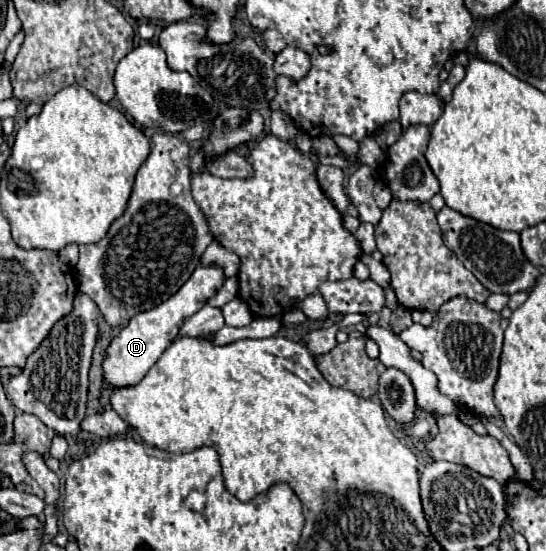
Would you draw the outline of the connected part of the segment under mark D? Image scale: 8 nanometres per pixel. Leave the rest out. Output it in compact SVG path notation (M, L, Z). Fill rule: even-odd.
M196 267L196 271L190 275L190 279L178 289L176 295L172 295L168 301L156 305L150 311L136 313L130 323L120 329L116 337L112 337L106 359L102 361L102 373L104 383L108 387L130 387L144 379L148 369L158 361L158 357L164 353L164 349L170 345L170 341L178 335L178 329L182 327L184 319L192 317L196 311L204 307L204 303L222 287L224 273L216 267Z

